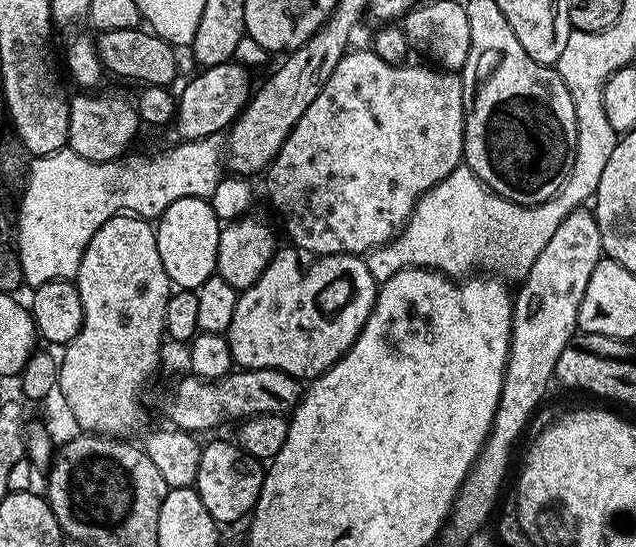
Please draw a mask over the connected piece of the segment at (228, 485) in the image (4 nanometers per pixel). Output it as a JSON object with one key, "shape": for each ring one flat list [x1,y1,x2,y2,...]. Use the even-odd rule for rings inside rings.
{"shape":[[212,441,201,448,194,486,198,499,202,499,206,511,210,511,210,515,220,527,232,525,235,521,243,522,251,514,262,491,266,472,261,462,254,457,246,456,239,445,228,441]]}

